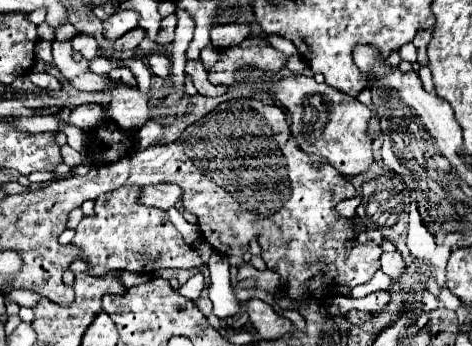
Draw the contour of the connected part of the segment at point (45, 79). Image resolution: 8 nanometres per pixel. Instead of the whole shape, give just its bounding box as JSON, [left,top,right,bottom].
[31,72,61,90]

